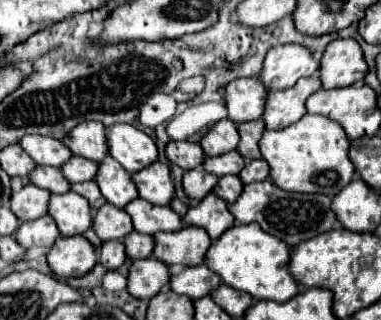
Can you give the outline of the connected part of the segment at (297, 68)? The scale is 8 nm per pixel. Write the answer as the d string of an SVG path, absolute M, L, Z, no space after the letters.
M277 45L271 47L263 69L259 73L259 81L271 91L289 89L301 77L311 77L319 71L319 63L303 45Z

